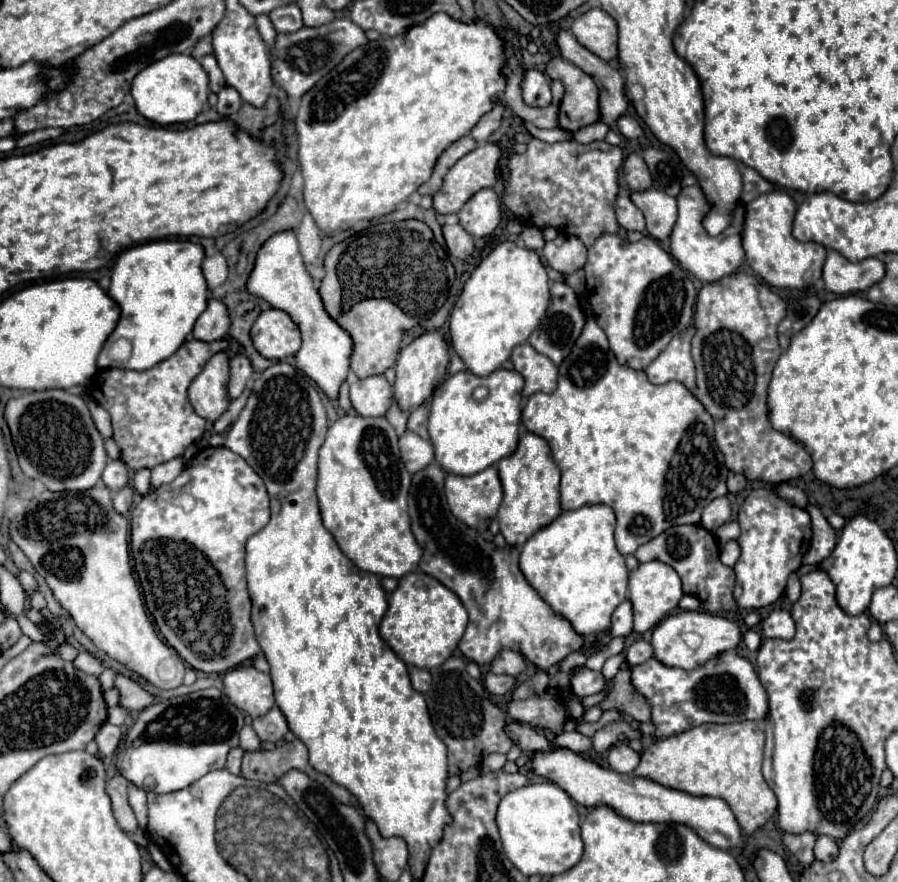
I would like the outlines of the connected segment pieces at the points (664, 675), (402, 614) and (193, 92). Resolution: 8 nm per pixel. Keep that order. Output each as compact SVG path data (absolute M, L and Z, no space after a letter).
M736 651L718 653L708 663L684 671L662 665L658 659L630 667L632 685L642 695L652 711L654 737L664 739L698 727L702 723L734 723L748 719L764 719L768 713L768 695L756 675L752 663Z
M412 571L400 577L398 587L388 597L388 611L380 623L382 639L408 667L431 670L442 665L458 647L468 623L468 611L458 595L442 587L438 579Z
M172 53L148 65L144 71L140 71L134 77L132 91L130 91L138 113L158 125L174 125L174 123L192 121L206 105L208 93L210 93L208 75L202 69L202 65L192 55L180 55L180 53Z

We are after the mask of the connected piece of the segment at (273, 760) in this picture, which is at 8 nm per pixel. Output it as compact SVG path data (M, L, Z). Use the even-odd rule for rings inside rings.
M294 739L292 743L282 743L272 751L246 751L240 767L242 777L252 781L262 781L262 783L274 783L274 773L284 775L290 769L306 771L310 779L322 783L338 801L356 805L356 799L344 787L336 785L328 775L318 773L308 763L308 749L300 739Z

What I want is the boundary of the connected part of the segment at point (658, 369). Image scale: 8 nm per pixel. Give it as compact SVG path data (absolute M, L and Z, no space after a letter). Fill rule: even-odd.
M690 325L686 331L678 333L668 347L660 353L658 359L654 359L646 375L652 383L668 383L668 381L680 381L686 385L690 391L696 387L696 371L694 371L694 361L690 355L690 341L696 329Z

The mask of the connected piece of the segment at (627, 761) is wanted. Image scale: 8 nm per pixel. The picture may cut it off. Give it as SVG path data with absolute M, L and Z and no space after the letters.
M616 743L608 751L608 763L610 763L610 769L630 775L640 763L640 755L632 751L626 743Z

